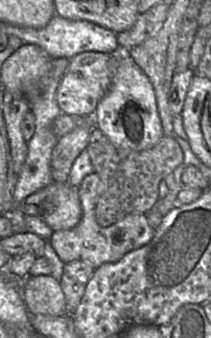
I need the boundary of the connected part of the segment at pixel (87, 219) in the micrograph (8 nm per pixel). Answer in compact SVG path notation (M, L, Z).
M95 172L88 174L82 180L78 186L82 208L80 222L74 228L53 231L51 235L50 244L65 264L74 260L84 260L91 262L97 268L104 263L117 262L128 252L148 244L154 236L155 229L149 225L145 214L128 214L111 225L100 225L96 216L98 185L99 176Z

